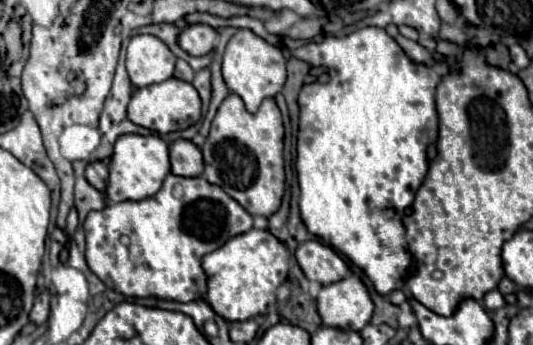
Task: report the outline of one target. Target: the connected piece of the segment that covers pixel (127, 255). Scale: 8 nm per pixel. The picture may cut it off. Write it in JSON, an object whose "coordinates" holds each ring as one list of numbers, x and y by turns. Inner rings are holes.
{"coordinates":[[168,173,168,177,164,179,162,189,156,195,152,195,152,197,148,197,144,201,122,201,120,205,106,205,102,211,88,213,88,217,84,221,84,233,86,233,86,263,92,269,92,273,98,275,100,281,104,281,104,285,108,285,110,289,120,291,126,297,158,297,158,299,164,299,164,301,188,303,188,301,194,301,194,299,200,299,200,297,206,295,206,277,204,277,204,271,200,267,200,259,206,253,212,253,212,251,220,249,228,239,232,239,236,235,242,235,242,233,246,233,250,229,252,229,252,215,238,201,234,201,232,197,228,197,218,185,208,185,208,181,204,181,204,177,190,177,190,179,186,179,186,177,178,177,178,175],[176,183,180,183,184,187,184,197,182,199,176,199,172,195,172,187],[122,237,128,237,128,243,122,243]]}

